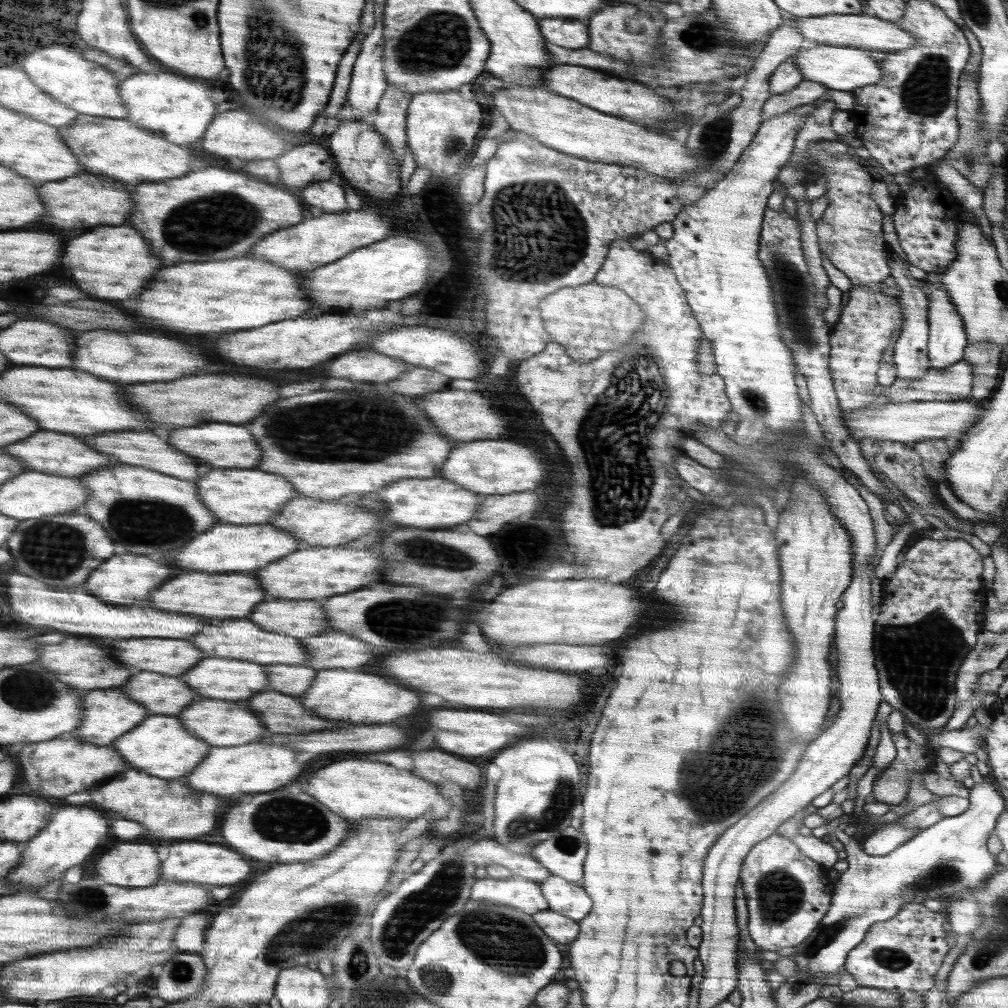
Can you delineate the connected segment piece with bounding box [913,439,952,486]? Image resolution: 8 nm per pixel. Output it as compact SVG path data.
M944 439L920 440L914 442L913 447L928 466L933 480L936 483L945 483L948 486L944 466L946 466L946 460L950 458L952 450L950 451Z

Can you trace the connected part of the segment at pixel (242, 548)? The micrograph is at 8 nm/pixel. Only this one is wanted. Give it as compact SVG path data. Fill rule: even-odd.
M220 524L210 532L204 532L204 536L200 536L196 542L188 544L178 556L178 566L186 572L246 572L264 568L270 562L280 560L296 550L300 550L300 540L270 524Z

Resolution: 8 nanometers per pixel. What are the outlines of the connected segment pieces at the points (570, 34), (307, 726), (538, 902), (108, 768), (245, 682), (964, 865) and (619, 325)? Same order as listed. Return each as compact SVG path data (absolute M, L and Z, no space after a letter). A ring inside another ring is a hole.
M546 18L544 20L544 38L547 42L552 42L562 48L586 48L590 42L588 36L588 26L578 20L568 20L568 18Z
M264 692L260 696L254 696L248 700L260 717L264 716L264 724L268 724L270 732L286 732L286 734L298 734L298 732L320 732L320 730L332 730L336 722L318 718L316 714L310 714L302 702L294 696L286 696L280 692Z
M512 876L505 879L482 878L472 888L472 900L498 902L520 908L526 914L547 911L550 907L542 885L533 880Z
M56 738L50 742L42 742L38 744L38 750L30 758L26 758L26 752L22 752L19 758L22 758L20 760L22 768L26 766L26 784L30 788L36 788L38 794L58 796L58 798L98 788L106 780L130 768L130 762L116 748L96 746L85 742L82 738L70 738L70 740Z
M208 658L204 664L198 664L192 672L188 672L184 678L206 698L222 698L222 700L242 700L250 698L256 692L264 690L268 684L268 668L256 662L248 660L228 660L228 658Z
M992 776L984 777L982 782L974 784L968 790L970 806L959 816L944 817L942 821L922 829L914 839L908 840L902 846L892 851L890 855L870 856L867 852L859 849L855 838L847 836L839 827L833 829L832 837L841 840L846 845L848 869L841 872L837 881L834 894L834 903L827 911L822 922L806 942L795 947L794 962L798 971L806 970L812 979L828 979L828 975L834 975L838 970L846 967L847 957L850 952L863 942L875 923L884 922L899 914L906 904L922 904L926 900L958 900L966 894L972 894L970 890L962 888L978 888L978 886L990 879L990 872L996 868L996 860L987 847L994 826L999 821L998 816L1004 812L1004 800L998 794L997 782Z
M594 281L578 288L562 288L548 296L548 300L540 302L540 308L554 342L564 346L568 358L578 362L590 362L606 350L624 346L636 328L640 324L644 326L644 319L648 318L648 314L623 289Z

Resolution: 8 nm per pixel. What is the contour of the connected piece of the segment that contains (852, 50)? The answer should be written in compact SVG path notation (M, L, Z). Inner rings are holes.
M817 44L814 48L798 51L792 57L804 79L820 82L829 89L848 92L854 88L876 84L884 76L882 66L878 66L878 62L870 58L870 52L863 48Z

